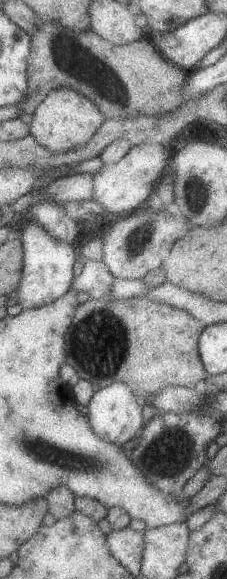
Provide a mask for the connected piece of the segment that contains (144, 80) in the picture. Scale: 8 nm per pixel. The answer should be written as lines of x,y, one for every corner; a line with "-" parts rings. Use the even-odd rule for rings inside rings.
52,20
41,21
38,31
31,35
32,53
28,75
30,89
22,103
22,113
31,114
37,110
39,103
55,88
71,88
89,99
98,108
104,119
127,119
127,117
162,117
183,103
180,97
181,84
186,81
187,71
166,61
155,49
150,35
126,45
114,45
105,42
89,29
72,31

